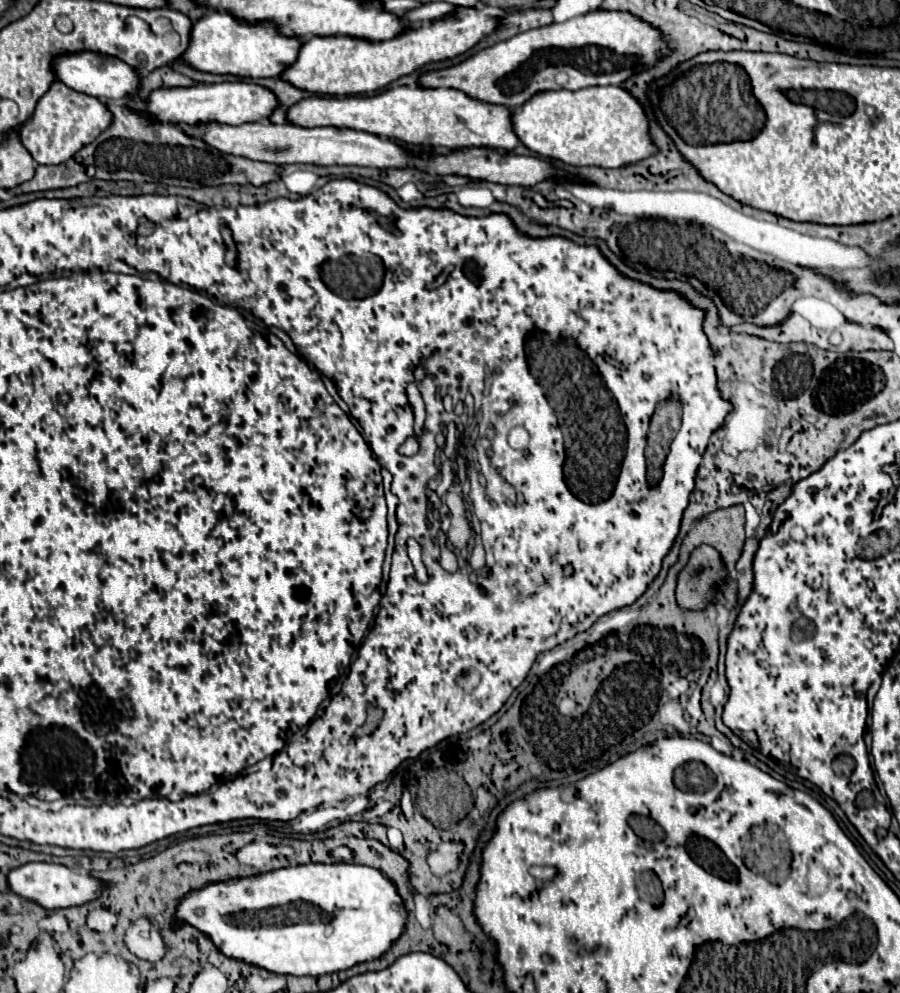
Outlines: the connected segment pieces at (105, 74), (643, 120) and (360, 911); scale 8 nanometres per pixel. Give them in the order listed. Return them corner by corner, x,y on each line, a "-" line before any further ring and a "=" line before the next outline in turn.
80,52
80,54
64,54
54,58
54,72
64,84
72,90
84,92
94,98
126,98
138,92
140,76
138,72
120,58
104,56
98,52
=
592,86
582,90
556,90
556,92
540,92
522,104
512,114
512,122
516,128
516,136
526,144
532,152
560,160
570,166
602,166
602,168
622,168
640,160
646,160
658,152
658,146
650,138
650,120
644,106
624,88
620,86
=
302,864
250,878
208,884
202,890
190,892
180,902
176,916
208,934
218,950
230,958
246,960
276,974
320,976
382,958
402,936
408,912
398,894
398,886
376,868
360,864

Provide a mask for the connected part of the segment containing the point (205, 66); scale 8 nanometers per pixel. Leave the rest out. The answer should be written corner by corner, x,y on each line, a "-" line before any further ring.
206,12
192,28
188,52
182,56
198,70
212,74
232,74
242,78
272,78
292,66
302,48
298,36
284,36
272,20
248,22
230,12

